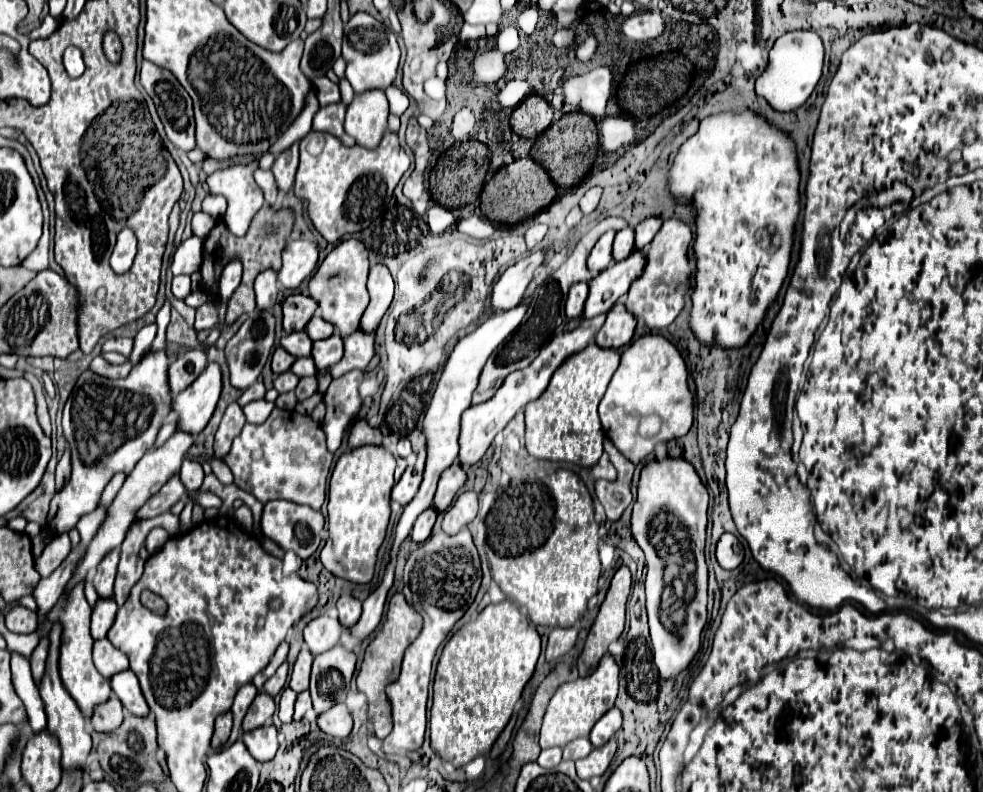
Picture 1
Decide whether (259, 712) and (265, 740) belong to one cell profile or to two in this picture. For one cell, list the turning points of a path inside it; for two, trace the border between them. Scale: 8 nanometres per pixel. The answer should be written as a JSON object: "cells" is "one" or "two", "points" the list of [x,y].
{"cells":"two","points":[[243,734],[249,733],[254,729],[259,729],[260,727],[263,727],[264,725],[271,723]]}

